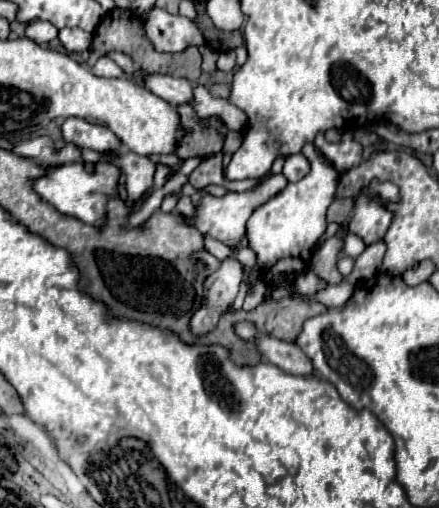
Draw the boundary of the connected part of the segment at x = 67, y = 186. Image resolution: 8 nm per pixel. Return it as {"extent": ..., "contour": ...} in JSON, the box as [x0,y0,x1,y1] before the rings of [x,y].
{"extent":[35,163,119,225],"contour":[[[71,163],[71,165],[49,167],[49,175],[35,183],[35,191],[45,201],[55,205],[55,209],[59,209],[61,213],[69,213],[73,217],[79,217],[81,221],[85,221],[89,225],[101,225],[103,215],[105,215],[107,197],[115,193],[117,181],[119,181],[119,169],[115,165],[101,163],[101,165],[97,165],[95,175],[91,175],[83,169],[81,163]]]}

